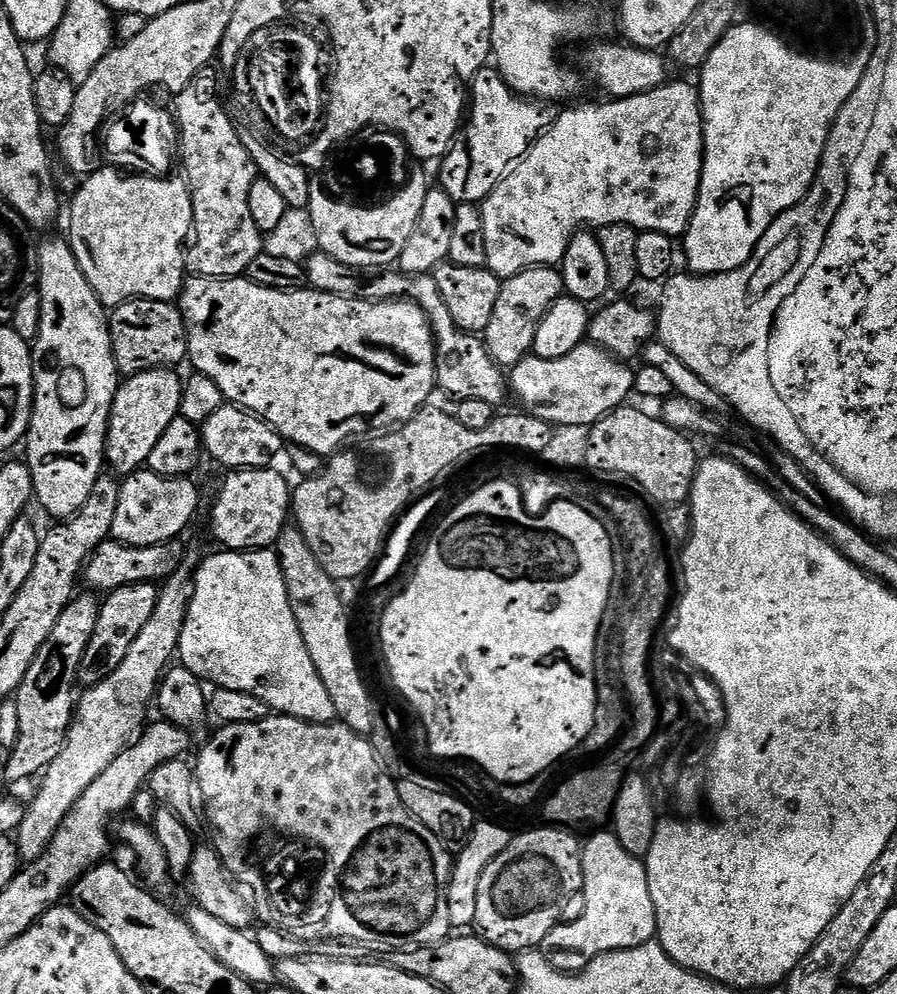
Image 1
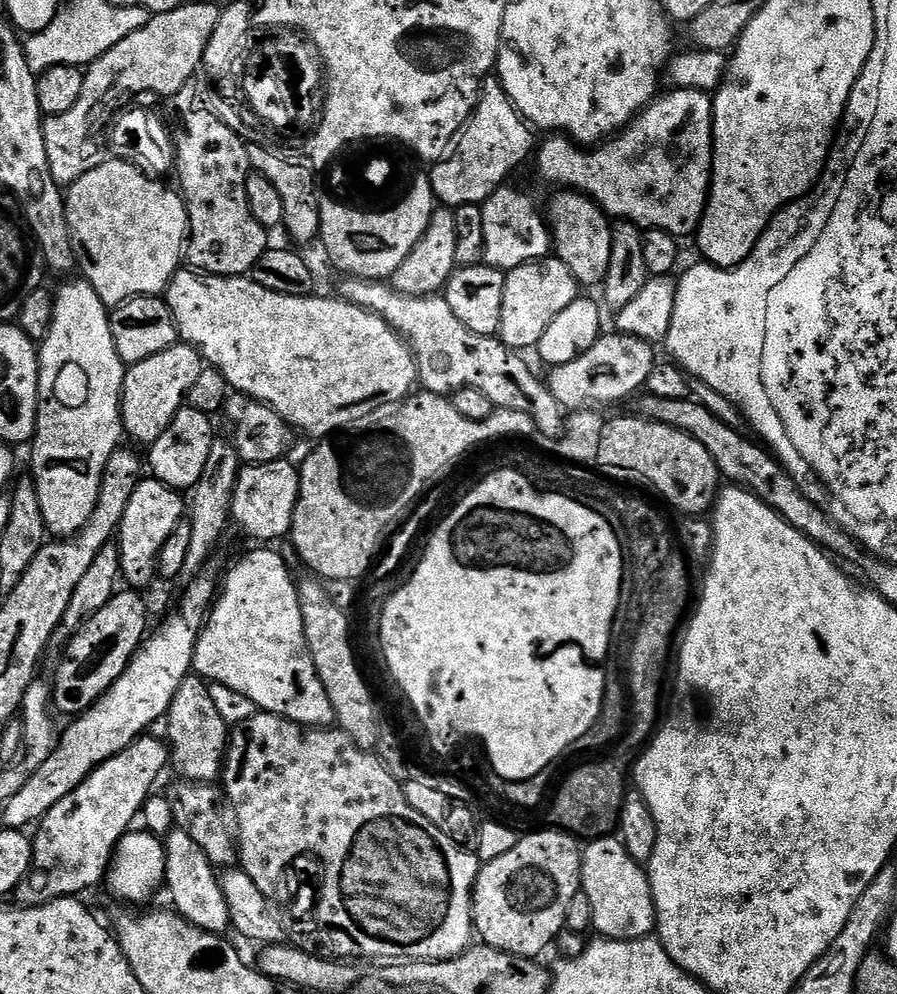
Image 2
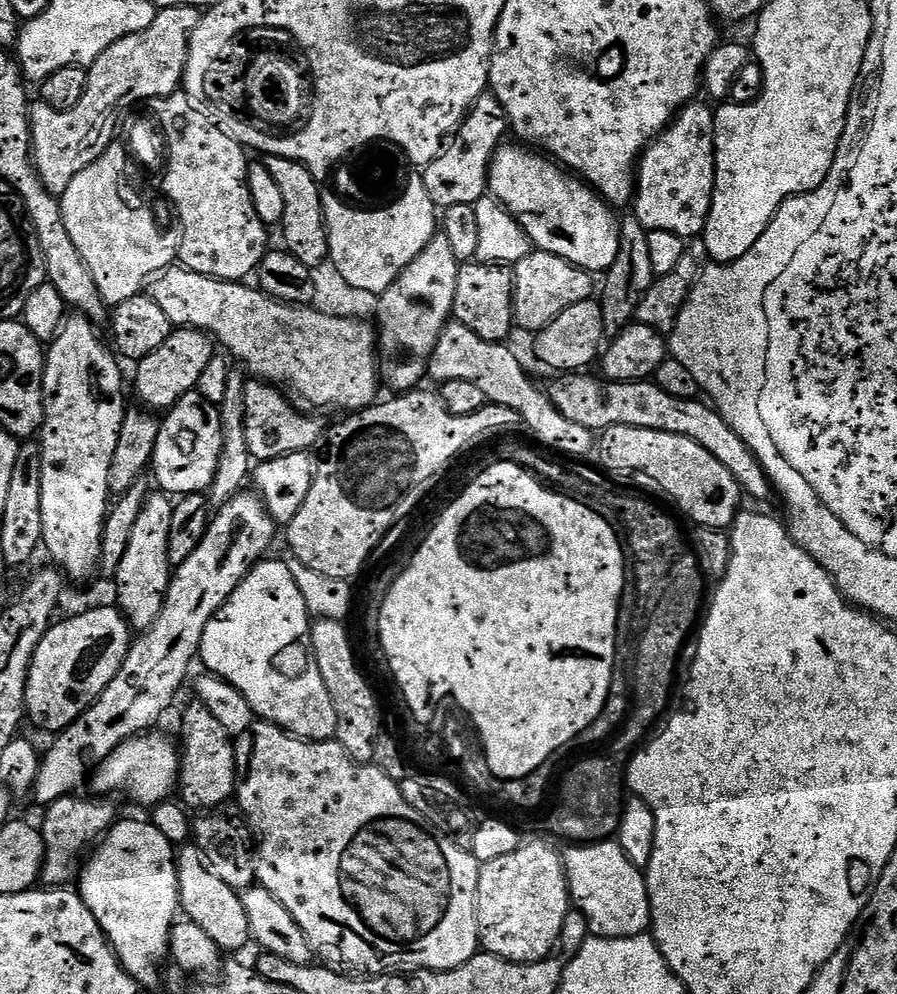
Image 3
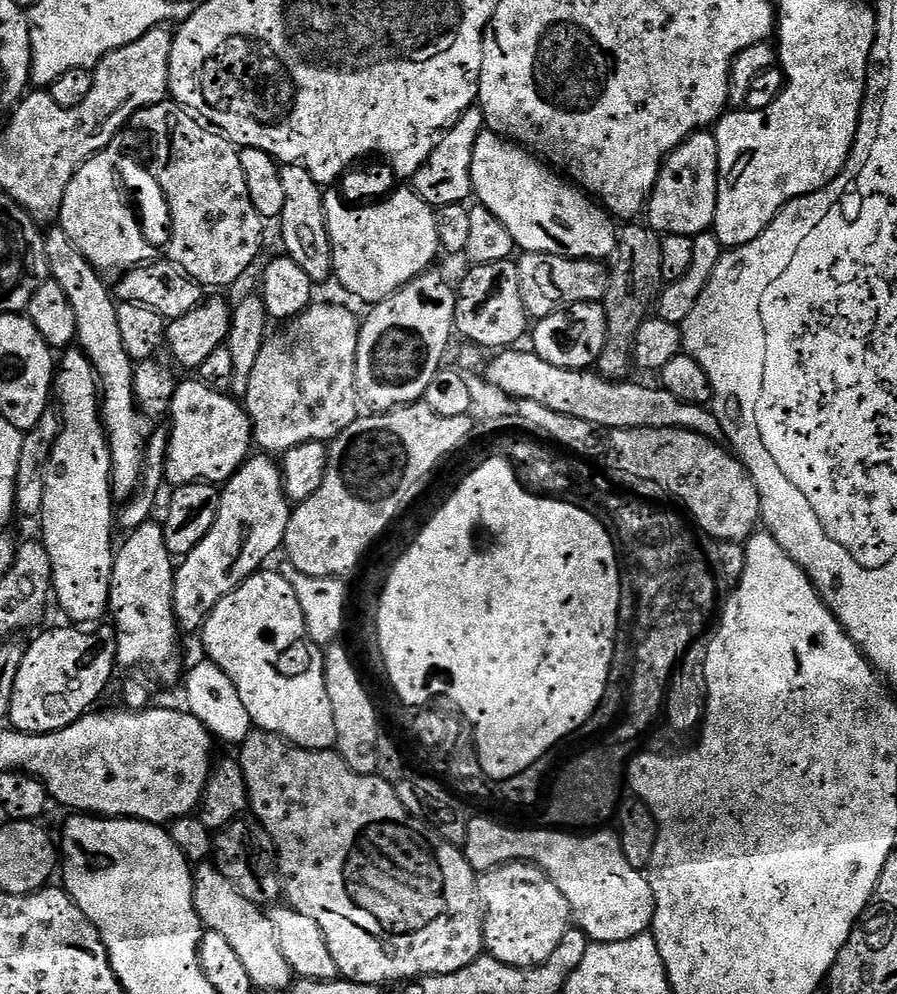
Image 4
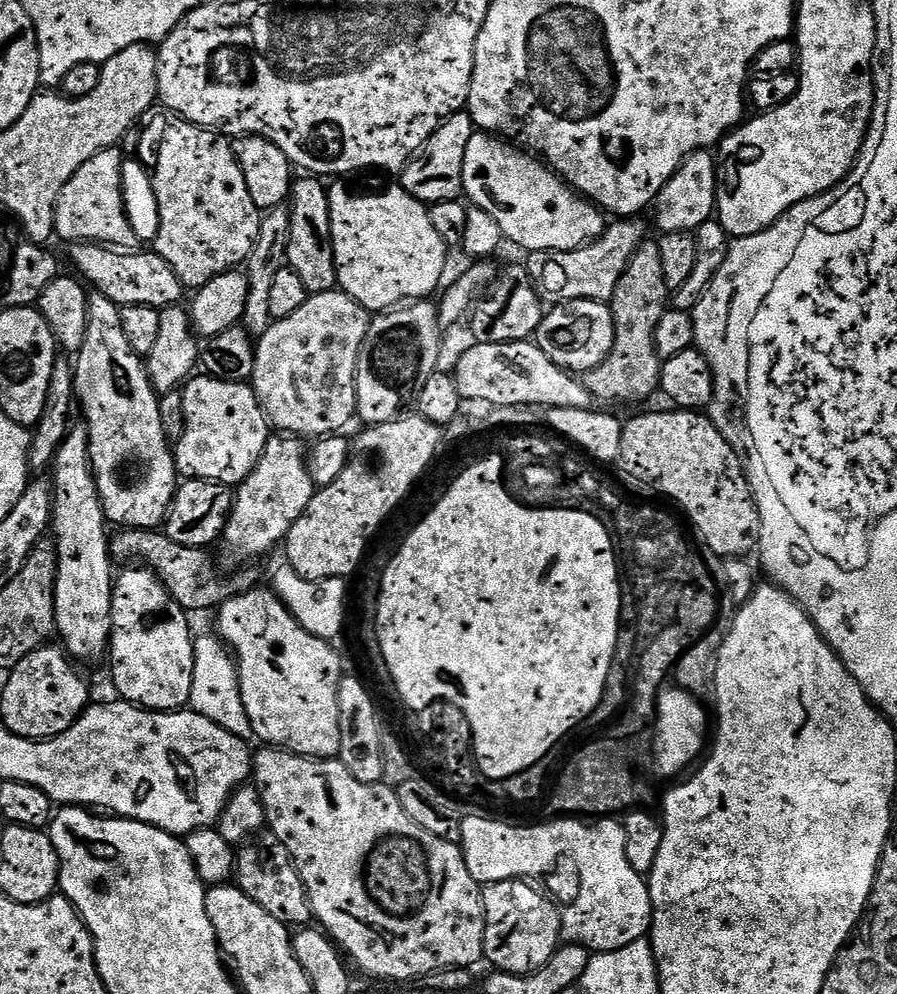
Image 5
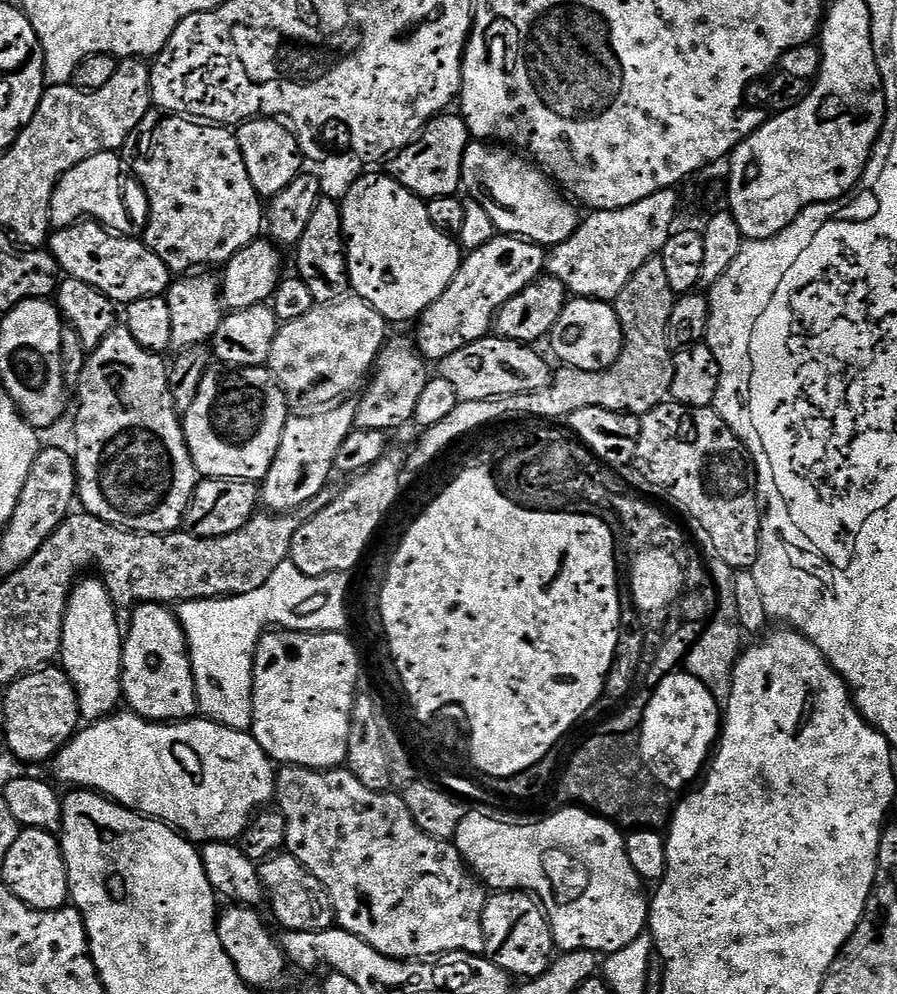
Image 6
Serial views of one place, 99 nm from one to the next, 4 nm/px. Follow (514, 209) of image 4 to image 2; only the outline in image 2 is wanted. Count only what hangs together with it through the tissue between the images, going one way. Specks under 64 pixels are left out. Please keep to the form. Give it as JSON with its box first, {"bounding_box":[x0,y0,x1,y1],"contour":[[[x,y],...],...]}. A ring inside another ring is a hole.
{"bounding_box":[546,190,612,286],"contour":[[[560,190],[552,200],[552,205],[546,208],[546,219],[550,225],[555,255],[560,257],[566,266],[570,266],[570,274],[582,286],[588,284],[603,285],[606,274],[610,270],[610,250],[612,249],[612,224],[610,217],[603,208],[599,208],[589,196],[571,190]]]}

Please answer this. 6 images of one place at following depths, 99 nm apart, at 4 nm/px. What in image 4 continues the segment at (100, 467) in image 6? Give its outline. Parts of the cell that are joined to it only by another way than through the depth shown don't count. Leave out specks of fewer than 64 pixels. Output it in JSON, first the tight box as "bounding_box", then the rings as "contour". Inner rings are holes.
{"bounding_box":[44,226,146,502],"contour":[[[58,226],[49,227],[44,245],[49,277],[58,282],[62,290],[66,290],[70,306],[74,306],[74,314],[78,317],[78,348],[94,366],[100,385],[102,419],[108,433],[108,449],[112,455],[112,494],[117,501],[127,502],[136,492],[140,476],[144,473],[146,428],[144,432],[145,421],[134,394],[134,361],[130,354],[126,354],[126,346],[122,346],[122,333],[118,330],[117,301],[113,289],[104,285],[105,277],[90,263],[86,254],[82,254],[82,250],[74,246],[70,234],[66,234]]]}

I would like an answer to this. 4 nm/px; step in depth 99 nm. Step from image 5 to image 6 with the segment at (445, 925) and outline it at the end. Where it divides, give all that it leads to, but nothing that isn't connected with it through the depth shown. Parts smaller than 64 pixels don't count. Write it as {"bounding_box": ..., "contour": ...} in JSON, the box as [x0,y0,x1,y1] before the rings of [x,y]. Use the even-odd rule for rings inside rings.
{"bounding_box":[275,766,486,960],"contour":[[[284,766],[276,774],[275,803],[278,810],[286,818],[286,852],[293,856],[330,894],[330,902],[336,911],[336,924],[345,928],[350,934],[362,938],[378,954],[386,954],[391,960],[427,960],[437,956],[444,956],[448,952],[469,952],[472,956],[479,956],[484,951],[484,901],[486,899],[485,889],[481,881],[466,867],[460,851],[456,849],[455,843],[446,840],[435,840],[425,834],[410,818],[410,810],[406,810],[406,802],[403,795],[395,791],[375,792],[366,790],[354,774],[340,768],[321,770],[318,768],[293,768]]]}

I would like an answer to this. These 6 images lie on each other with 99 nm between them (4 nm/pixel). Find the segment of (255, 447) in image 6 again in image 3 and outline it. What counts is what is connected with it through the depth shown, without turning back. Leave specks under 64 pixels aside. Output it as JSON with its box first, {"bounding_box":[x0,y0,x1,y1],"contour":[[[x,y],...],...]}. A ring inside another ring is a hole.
{"bounding_box":[150,392,222,498],"contour":[[[188,392],[172,408],[167,409],[154,446],[154,458],[150,469],[160,483],[159,491],[172,498],[207,493],[214,482],[218,462],[222,454],[222,422],[220,409],[206,402],[199,392]]]}

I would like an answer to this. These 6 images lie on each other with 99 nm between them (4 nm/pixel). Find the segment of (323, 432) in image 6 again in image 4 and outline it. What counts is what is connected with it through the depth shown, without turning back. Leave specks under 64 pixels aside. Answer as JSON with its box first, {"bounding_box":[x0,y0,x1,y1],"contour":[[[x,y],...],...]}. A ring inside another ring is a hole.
{"bounding_box":[174,454,293,633],"contour":[[[256,454],[244,461],[243,466],[233,474],[229,480],[220,488],[220,505],[218,506],[218,518],[214,526],[210,526],[210,534],[194,546],[194,550],[188,556],[183,557],[182,563],[176,568],[176,585],[174,586],[174,610],[176,611],[176,622],[185,633],[199,633],[204,627],[204,619],[212,613],[214,606],[226,598],[246,578],[261,571],[264,564],[277,551],[284,547],[286,538],[286,526],[292,517],[293,505],[284,494],[284,473],[281,465],[276,464],[271,455]]]}

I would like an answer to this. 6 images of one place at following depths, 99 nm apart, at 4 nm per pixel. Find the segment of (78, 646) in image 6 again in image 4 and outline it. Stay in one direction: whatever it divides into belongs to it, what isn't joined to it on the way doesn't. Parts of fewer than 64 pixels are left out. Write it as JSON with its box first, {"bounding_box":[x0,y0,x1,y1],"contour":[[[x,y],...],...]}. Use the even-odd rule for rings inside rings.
{"bounding_box":[38,350,114,626],"contour":[[[68,350],[63,353],[64,356],[59,357],[58,371],[54,376],[54,400],[58,405],[60,413],[60,433],[58,434],[58,442],[52,451],[52,457],[48,463],[48,473],[46,474],[46,494],[42,498],[42,510],[38,517],[40,528],[44,531],[42,543],[46,554],[50,558],[50,566],[52,567],[52,591],[54,600],[60,603],[60,608],[69,616],[71,623],[76,626],[92,626],[95,620],[105,619],[108,612],[108,599],[110,598],[110,590],[112,589],[112,561],[114,559],[114,543],[112,544],[112,524],[114,528],[114,508],[112,512],[112,504],[114,505],[114,497],[112,494],[112,455],[108,449],[108,433],[105,429],[102,419],[102,393],[100,385],[96,379],[96,371],[88,357],[79,350]]]}

